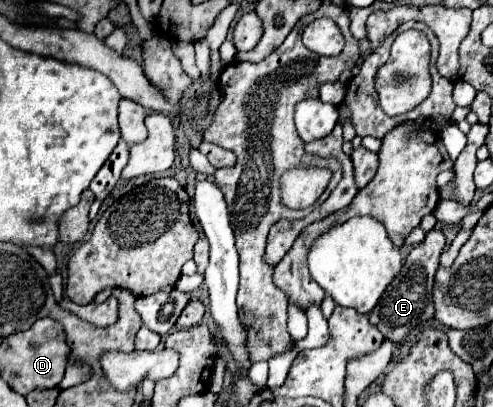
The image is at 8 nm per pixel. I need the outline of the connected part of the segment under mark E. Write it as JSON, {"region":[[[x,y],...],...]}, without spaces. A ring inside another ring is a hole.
{"region":[[[438,228],[430,230],[426,234],[424,242],[410,250],[410,254],[406,256],[406,260],[402,264],[402,270],[398,272],[394,282],[390,282],[390,288],[386,288],[386,292],[382,294],[382,298],[370,312],[370,322],[384,334],[384,338],[388,338],[392,342],[400,342],[406,334],[410,334],[414,328],[418,328],[418,324],[422,320],[434,318],[432,286],[434,286],[434,274],[438,270],[438,264],[440,264],[438,258],[444,250],[444,244],[446,244],[444,234]]]}

